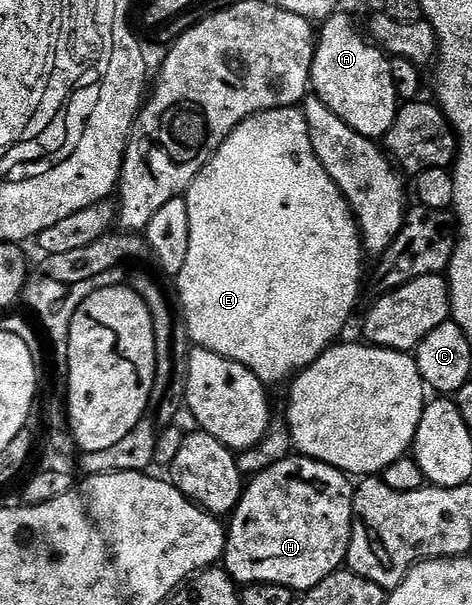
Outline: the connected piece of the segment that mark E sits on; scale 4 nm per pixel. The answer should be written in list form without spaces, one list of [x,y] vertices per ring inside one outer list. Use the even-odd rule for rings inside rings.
[[[296,105],[275,107],[251,115],[249,119],[238,124],[226,137],[224,144],[215,148],[211,159],[189,185],[186,200],[189,211],[189,252],[186,253],[185,264],[175,276],[174,282],[180,290],[180,307],[184,310],[182,322],[188,326],[192,343],[196,347],[204,347],[232,359],[243,367],[249,367],[266,385],[280,383],[283,379],[291,380],[343,336],[340,334],[352,315],[352,306],[355,305],[356,294],[360,291],[360,255],[362,256],[362,240],[356,218],[352,216],[344,194],[340,192],[338,185],[334,185],[326,169],[322,169],[310,145],[303,110]]]

